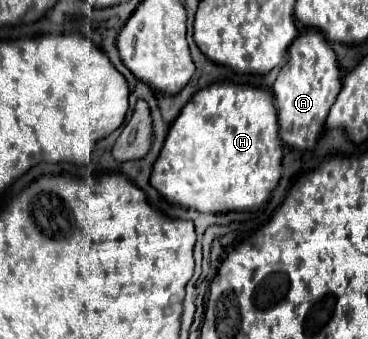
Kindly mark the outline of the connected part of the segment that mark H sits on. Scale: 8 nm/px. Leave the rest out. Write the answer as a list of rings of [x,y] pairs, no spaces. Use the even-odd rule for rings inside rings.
[[[215,81],[195,93],[171,125],[151,185],[165,201],[201,213],[257,211],[281,179],[282,159],[273,95],[251,85]]]

